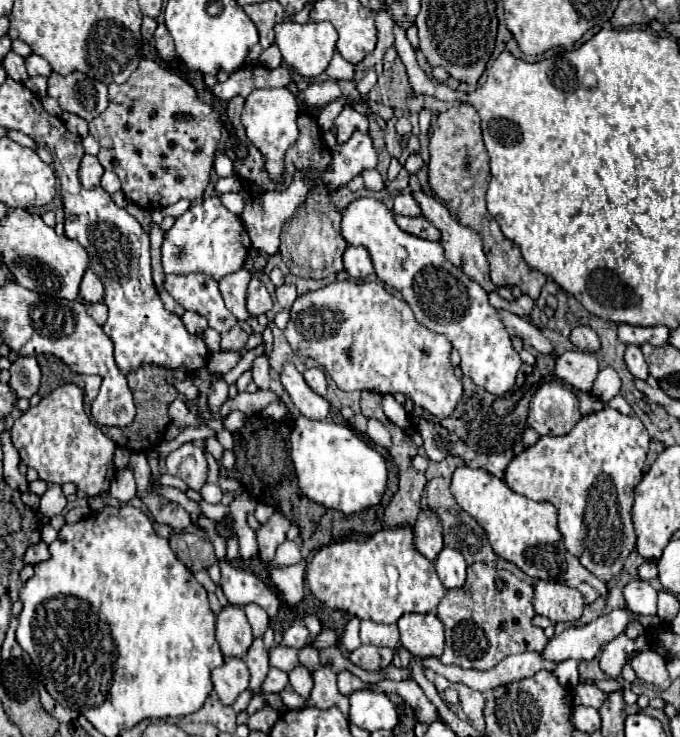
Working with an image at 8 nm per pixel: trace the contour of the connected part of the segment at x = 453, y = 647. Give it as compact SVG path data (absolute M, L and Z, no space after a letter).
M482 562L468 566L466 584L448 590L436 610L446 628L446 648L440 662L456 664L460 668L490 670L506 656L544 650L548 638L542 628L532 624L532 618L536 616L532 596L534 588L506 570L494 570Z

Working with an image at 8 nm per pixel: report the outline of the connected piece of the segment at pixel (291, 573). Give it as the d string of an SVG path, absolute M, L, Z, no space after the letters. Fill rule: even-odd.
M304 560L294 566L270 568L270 580L280 590L288 606L298 606L304 598L304 581L307 563Z

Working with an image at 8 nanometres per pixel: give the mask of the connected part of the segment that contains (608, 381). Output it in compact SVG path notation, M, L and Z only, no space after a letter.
M604 368L604 370L600 370L600 374L598 374L596 382L594 382L592 394L606 404L606 402L610 402L618 392L620 392L620 376L616 374L616 370L614 370L614 368Z

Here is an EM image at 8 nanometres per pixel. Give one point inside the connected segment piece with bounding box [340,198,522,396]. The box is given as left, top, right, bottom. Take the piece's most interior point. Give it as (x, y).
(442, 297)

